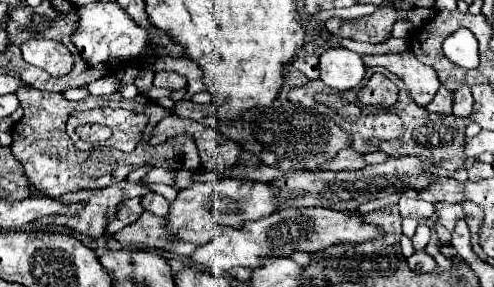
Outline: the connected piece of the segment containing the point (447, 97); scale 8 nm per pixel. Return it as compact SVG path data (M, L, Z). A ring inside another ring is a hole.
M441 85L439 91L435 93L433 101L431 101L425 109L431 111L431 113L445 113L445 115L449 115L449 113L451 113L451 103L453 103L453 93L447 91L447 89Z

